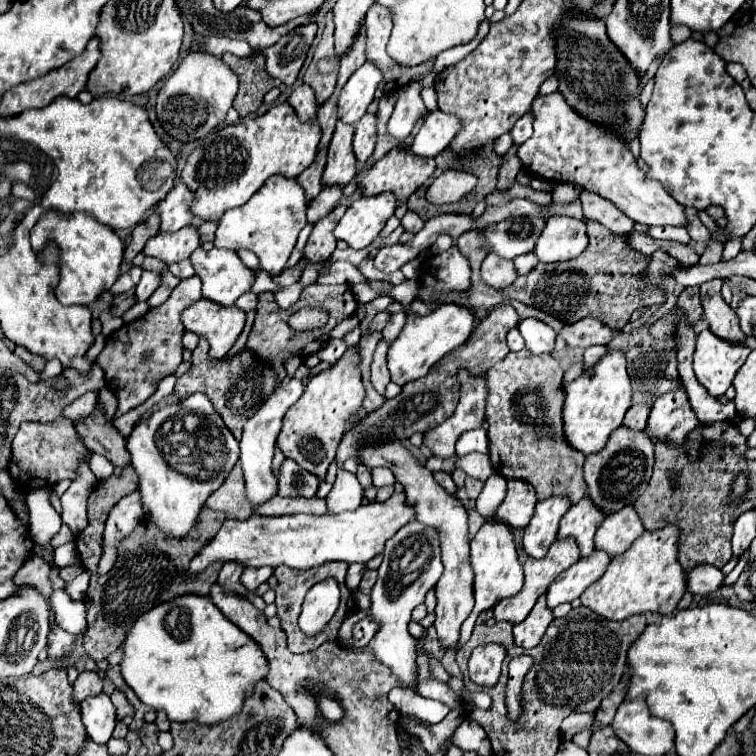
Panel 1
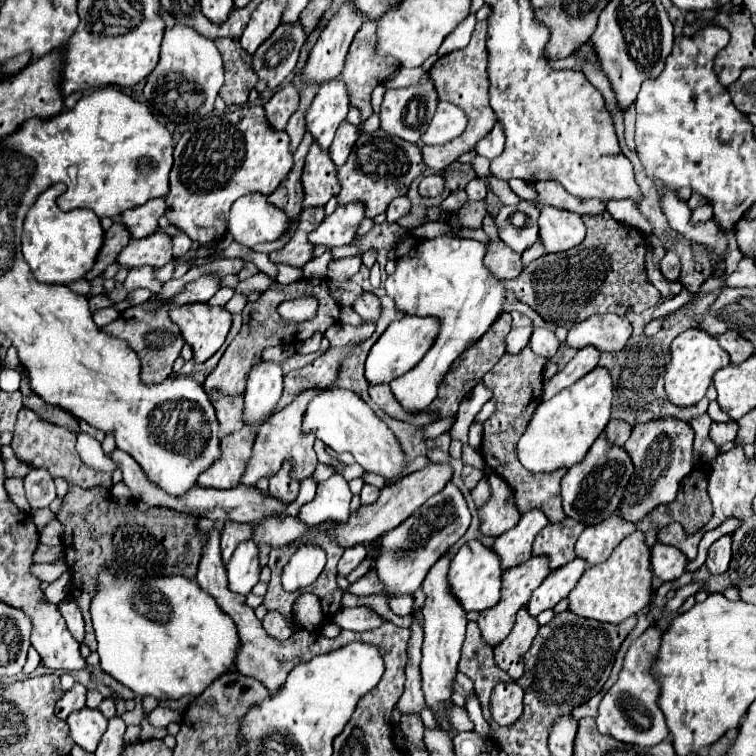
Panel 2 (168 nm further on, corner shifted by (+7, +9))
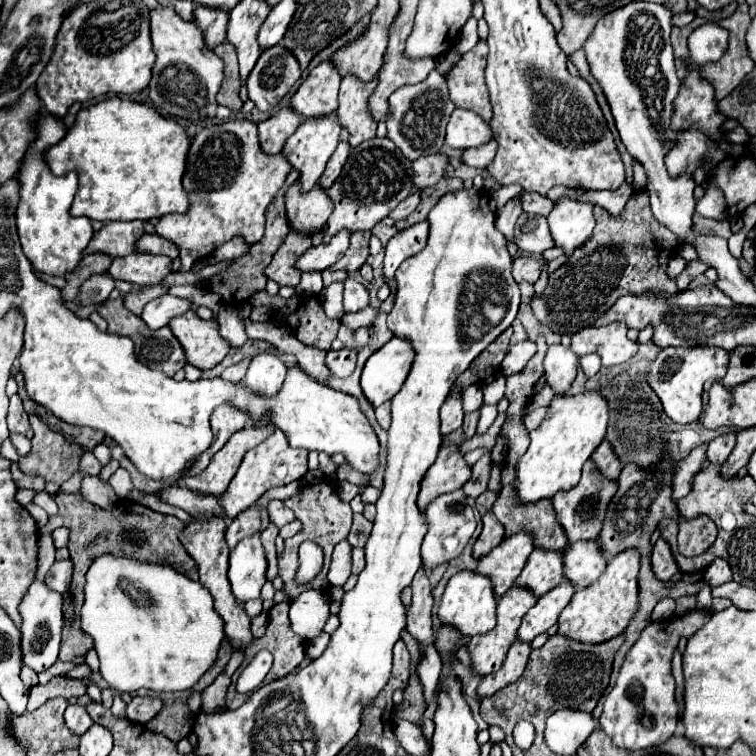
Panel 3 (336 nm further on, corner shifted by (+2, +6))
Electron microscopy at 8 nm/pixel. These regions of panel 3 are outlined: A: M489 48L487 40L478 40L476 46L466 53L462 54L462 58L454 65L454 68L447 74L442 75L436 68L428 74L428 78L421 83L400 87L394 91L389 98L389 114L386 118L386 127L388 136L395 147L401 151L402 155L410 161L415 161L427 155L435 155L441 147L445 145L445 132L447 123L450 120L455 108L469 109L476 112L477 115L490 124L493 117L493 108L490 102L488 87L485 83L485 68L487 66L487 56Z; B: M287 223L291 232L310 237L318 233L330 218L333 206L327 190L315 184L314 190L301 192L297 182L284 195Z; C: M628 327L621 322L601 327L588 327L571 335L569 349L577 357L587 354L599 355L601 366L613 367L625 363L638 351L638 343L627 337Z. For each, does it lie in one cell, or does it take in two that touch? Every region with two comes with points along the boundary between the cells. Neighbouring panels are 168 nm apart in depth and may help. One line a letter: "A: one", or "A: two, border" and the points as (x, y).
A: two, border (445, 76), (449, 98), (455, 107)
B: one
C: one

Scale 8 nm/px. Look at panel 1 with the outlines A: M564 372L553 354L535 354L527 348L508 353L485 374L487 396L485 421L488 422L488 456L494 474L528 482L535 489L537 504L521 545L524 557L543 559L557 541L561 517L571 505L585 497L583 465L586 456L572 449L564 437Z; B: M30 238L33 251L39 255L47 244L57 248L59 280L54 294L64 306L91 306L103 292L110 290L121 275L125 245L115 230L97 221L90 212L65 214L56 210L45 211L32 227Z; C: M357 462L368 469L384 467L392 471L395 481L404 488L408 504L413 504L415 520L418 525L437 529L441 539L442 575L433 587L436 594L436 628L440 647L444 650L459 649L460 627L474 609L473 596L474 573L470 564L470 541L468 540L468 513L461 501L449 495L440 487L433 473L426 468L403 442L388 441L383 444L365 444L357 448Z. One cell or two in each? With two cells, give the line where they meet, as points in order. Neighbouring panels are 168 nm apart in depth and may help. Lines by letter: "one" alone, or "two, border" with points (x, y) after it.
A: two, border (537, 502), (552, 495), (562, 495), (568, 499), (570, 506)
B: one
C: one

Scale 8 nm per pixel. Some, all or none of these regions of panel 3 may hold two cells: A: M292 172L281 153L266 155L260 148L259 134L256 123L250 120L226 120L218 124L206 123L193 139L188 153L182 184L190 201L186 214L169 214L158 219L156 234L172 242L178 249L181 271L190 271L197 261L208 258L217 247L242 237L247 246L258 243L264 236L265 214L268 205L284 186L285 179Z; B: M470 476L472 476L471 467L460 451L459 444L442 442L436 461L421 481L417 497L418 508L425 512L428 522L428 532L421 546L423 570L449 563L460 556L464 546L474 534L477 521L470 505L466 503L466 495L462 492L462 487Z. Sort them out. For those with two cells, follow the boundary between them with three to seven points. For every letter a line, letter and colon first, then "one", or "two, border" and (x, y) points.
A: one
B: two, border (461, 488), (455, 488), (436, 496), (425, 507), (425, 511)

